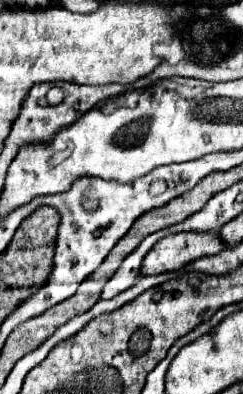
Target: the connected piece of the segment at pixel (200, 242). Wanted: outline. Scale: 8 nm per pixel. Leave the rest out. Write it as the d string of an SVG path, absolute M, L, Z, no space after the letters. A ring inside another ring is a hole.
M178 232L160 240L144 258L142 274L160 274L168 270L180 270L182 266L198 260L202 256L210 256L222 252L226 242L218 232Z

